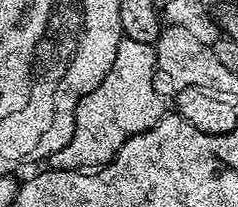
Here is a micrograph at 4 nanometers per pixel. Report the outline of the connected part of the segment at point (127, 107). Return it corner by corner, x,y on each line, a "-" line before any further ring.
121,38
114,65
110,65
106,77
78,101
74,133
63,149
51,155
51,166
58,171
79,172
103,168
116,158
130,137
141,135
160,122
166,108
156,92
156,75
155,46

